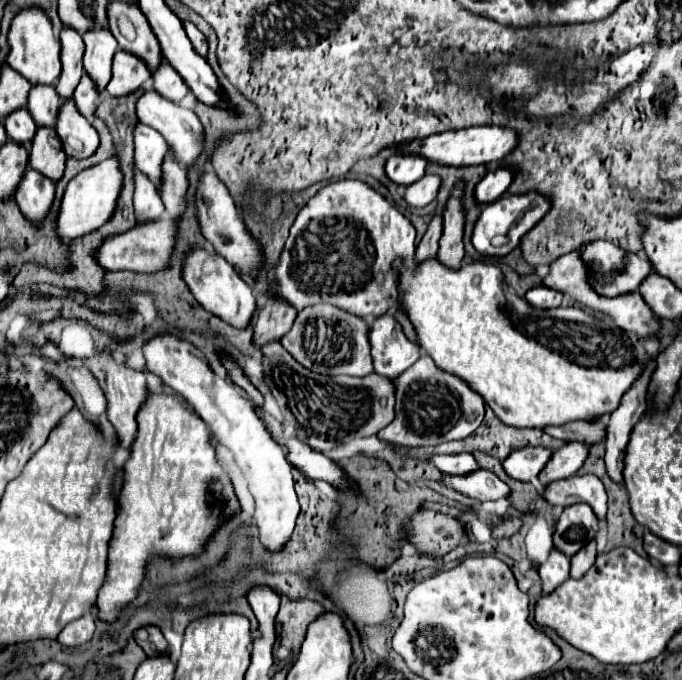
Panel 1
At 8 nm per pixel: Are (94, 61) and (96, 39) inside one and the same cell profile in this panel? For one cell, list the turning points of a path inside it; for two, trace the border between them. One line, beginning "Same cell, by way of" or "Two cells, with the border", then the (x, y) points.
Same cell, by way of (95, 60)

